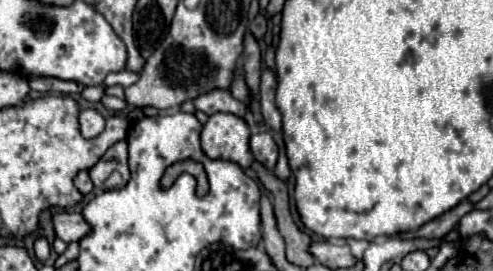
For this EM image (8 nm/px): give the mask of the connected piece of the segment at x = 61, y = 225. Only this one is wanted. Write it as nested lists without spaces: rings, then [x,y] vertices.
[[[75,212],[55,214],[53,226],[55,226],[55,234],[65,242],[79,242],[83,236],[91,232],[89,222],[81,214],[75,214]]]

